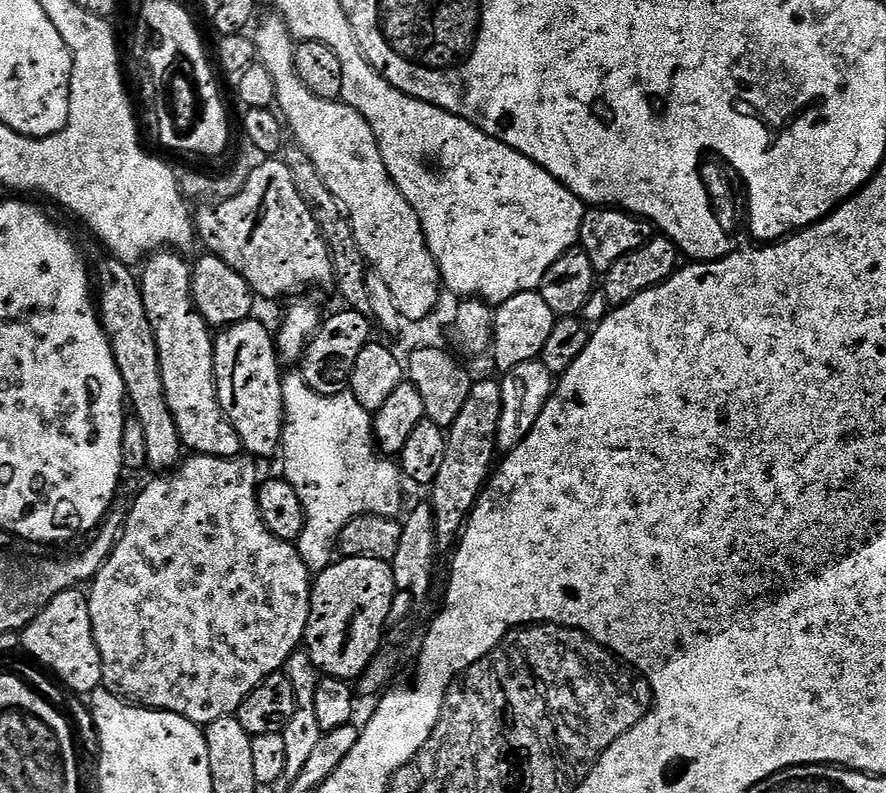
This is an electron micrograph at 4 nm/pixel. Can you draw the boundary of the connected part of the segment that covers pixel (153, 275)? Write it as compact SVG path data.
M175 250L154 252L144 261L142 265L144 273L141 271L138 276L146 314L150 318L150 326L154 326L154 338L158 342L158 358L162 366L162 386L166 390L166 402L170 406L170 414L174 414L180 443L189 453L218 458L237 457L242 452L240 439L234 426L230 426L216 393L214 332L194 306L192 270L189 261L186 262L184 259L185 257Z

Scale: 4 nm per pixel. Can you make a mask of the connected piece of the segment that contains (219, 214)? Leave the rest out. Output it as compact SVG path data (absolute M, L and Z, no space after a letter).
M264 158L259 161L261 164L254 167L248 173L248 181L240 188L238 194L234 194L228 200L219 201L215 206L204 206L199 213L194 216L194 232L200 240L205 244L207 251L211 255L222 258L222 262L226 262L226 266L230 266L234 270L238 270L238 274L242 274L242 278L246 278L246 282L252 287L253 293L257 297L265 296L268 300L276 300L279 296L292 296L288 298L296 298L307 288L324 288L327 284L331 285L335 281L336 274L332 265L332 255L328 249L328 244L324 241L324 235L320 232L318 222L314 222L314 214L310 214L310 210L306 210L306 202L302 202L302 194L298 194L298 186L294 186L294 174L290 174L290 170L284 165L283 159L280 158Z

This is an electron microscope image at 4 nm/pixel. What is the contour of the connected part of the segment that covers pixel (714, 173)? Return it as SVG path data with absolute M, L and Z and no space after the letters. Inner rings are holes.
M700 148L696 152L696 180L700 180L700 188L704 188L704 200L708 200L708 212L712 212L712 220L716 220L716 228L720 228L720 236L724 236L724 256L740 256L745 250L766 250L777 248L794 234L812 232L812 228L820 228L828 216L816 216L816 220L808 220L808 224L800 224L796 228L788 228L788 232L780 232L780 236L760 236L756 232L756 212L752 212L752 184L748 184L748 176L720 152L720 148Z

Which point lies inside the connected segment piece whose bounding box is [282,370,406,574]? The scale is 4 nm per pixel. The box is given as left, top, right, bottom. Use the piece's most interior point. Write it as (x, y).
(330, 457)

